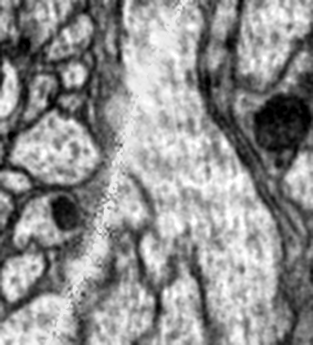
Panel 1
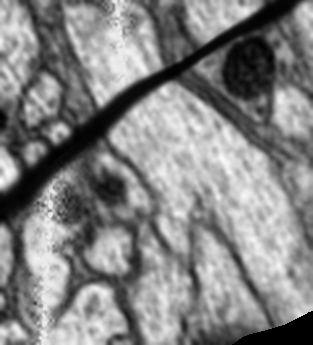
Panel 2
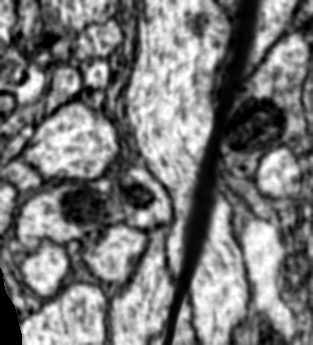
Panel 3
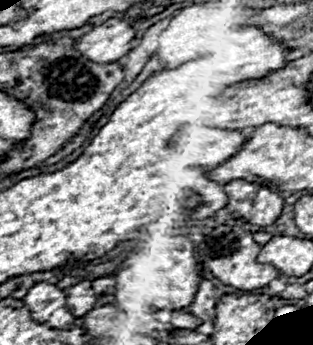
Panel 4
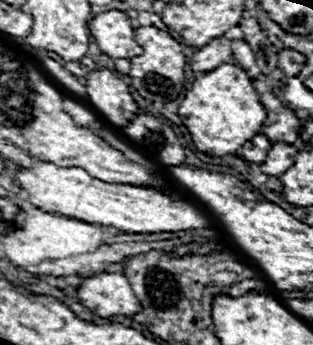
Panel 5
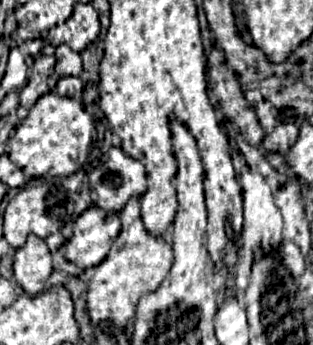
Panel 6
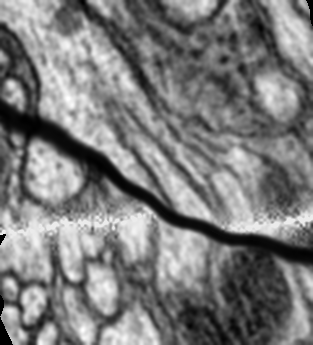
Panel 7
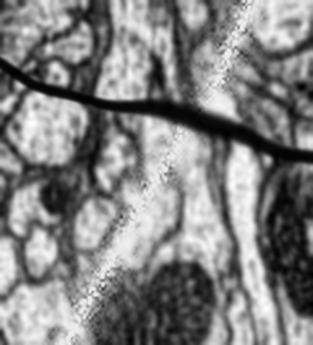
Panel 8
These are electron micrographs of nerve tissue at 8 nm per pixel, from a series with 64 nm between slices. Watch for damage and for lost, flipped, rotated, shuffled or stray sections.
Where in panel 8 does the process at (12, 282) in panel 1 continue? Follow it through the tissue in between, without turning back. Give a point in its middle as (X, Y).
(42, 252)

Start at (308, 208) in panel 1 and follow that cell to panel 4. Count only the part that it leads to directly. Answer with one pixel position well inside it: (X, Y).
(104, 43)

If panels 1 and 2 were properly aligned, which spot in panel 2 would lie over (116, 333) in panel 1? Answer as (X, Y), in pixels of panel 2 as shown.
(161, 317)

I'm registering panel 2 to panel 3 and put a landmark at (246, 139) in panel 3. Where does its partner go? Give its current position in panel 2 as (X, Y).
(245, 80)

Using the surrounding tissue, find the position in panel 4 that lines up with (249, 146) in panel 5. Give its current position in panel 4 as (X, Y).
(111, 287)

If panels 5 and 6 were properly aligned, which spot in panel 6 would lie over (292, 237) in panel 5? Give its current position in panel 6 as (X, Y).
(128, 14)

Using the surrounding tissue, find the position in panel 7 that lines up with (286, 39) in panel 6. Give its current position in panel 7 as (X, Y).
(205, 4)

